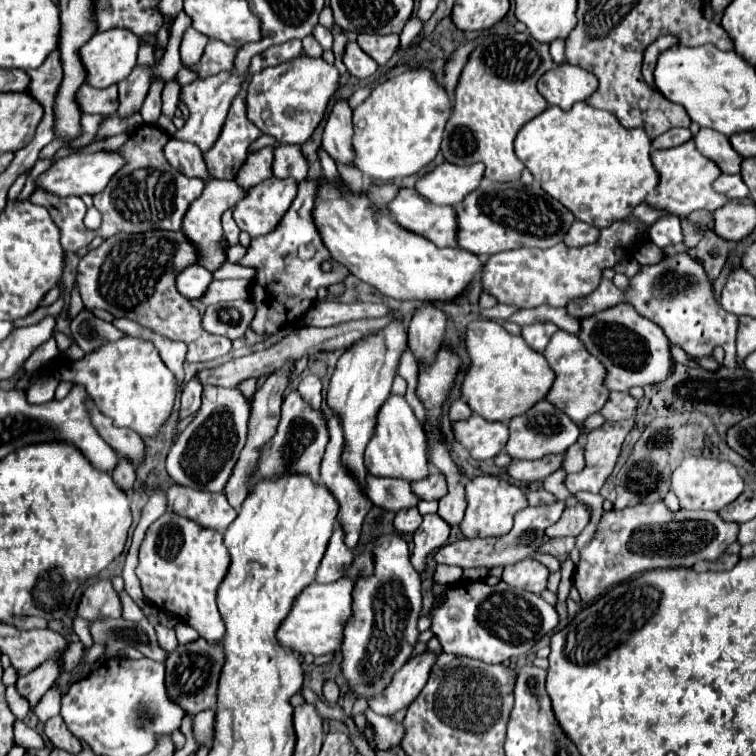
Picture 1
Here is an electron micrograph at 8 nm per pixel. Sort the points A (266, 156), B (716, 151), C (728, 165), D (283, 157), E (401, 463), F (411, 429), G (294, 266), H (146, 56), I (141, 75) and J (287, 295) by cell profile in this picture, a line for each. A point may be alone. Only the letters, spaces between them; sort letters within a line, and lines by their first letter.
A
B C
D
E F
G J
H
I

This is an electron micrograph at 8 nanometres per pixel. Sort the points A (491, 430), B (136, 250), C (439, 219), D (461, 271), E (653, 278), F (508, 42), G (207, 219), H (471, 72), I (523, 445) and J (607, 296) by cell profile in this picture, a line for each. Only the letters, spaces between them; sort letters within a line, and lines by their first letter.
A
B
C
D
E J
F H
G
I

